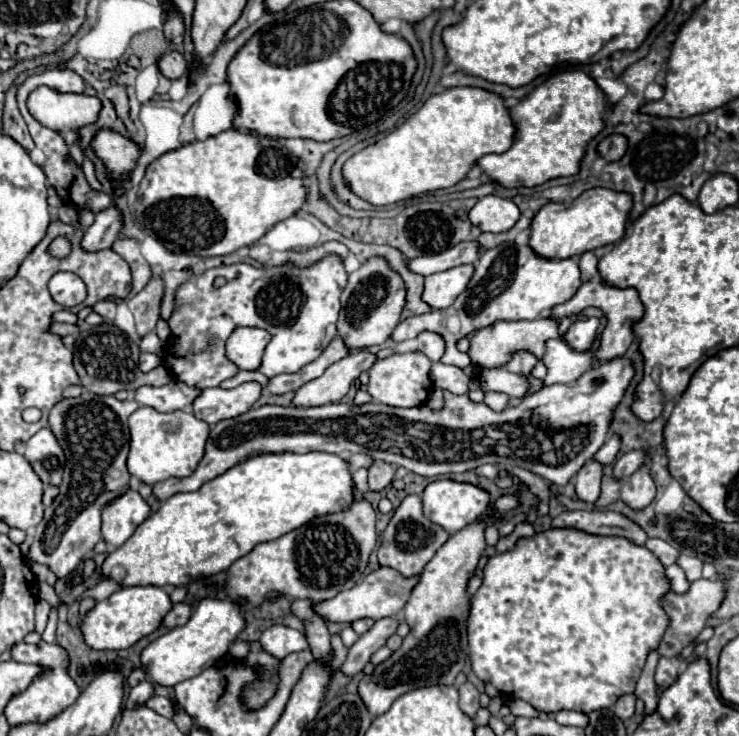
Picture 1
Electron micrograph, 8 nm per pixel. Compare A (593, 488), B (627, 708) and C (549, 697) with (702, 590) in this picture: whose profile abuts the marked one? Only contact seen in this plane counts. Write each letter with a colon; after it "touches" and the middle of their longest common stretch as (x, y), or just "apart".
A: apart
B: apart
C: touches (668, 617)

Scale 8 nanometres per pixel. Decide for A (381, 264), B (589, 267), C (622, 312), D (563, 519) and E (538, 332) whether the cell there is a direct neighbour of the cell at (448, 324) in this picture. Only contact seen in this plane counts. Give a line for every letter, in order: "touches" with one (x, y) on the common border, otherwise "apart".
A: touches (394, 328)
B: touches (579, 270)
C: touches (567, 299)
D: apart
E: touches (512, 319)

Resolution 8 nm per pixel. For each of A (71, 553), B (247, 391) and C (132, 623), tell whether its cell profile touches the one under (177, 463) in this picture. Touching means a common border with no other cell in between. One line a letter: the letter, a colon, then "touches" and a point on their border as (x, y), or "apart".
A: touches (129, 444)
B: touches (199, 419)
C: apart

